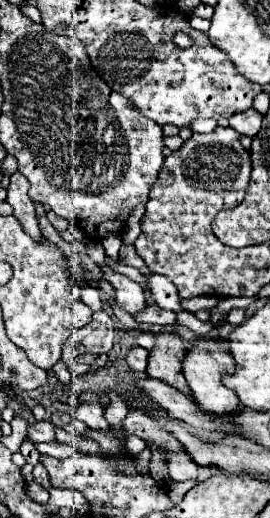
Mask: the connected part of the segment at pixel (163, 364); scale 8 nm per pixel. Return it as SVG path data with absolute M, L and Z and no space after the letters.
M172 331L158 333L154 337L154 347L148 353L146 373L154 379L170 383L172 387L180 389L186 395L192 395L190 387L186 385L186 379L182 377L182 371L180 371L182 353L186 353L186 345L176 333L172 333Z

